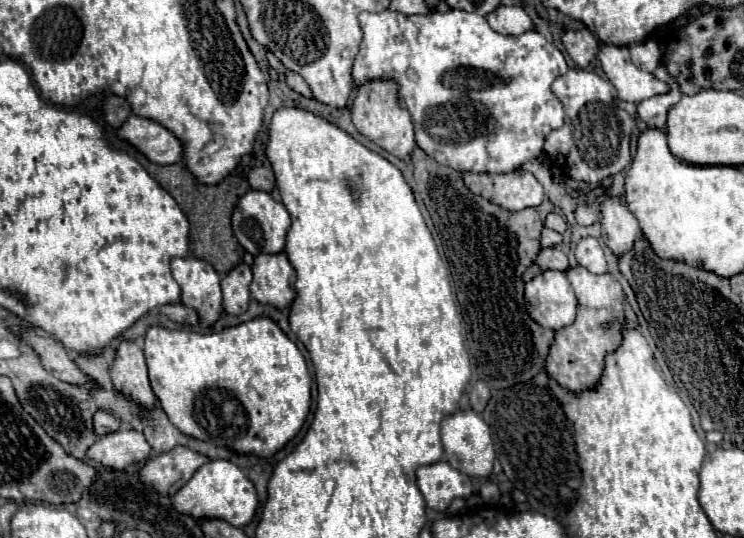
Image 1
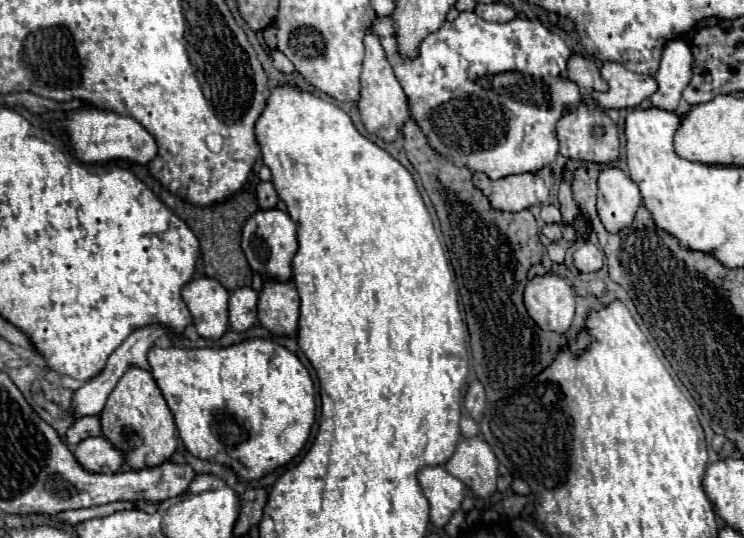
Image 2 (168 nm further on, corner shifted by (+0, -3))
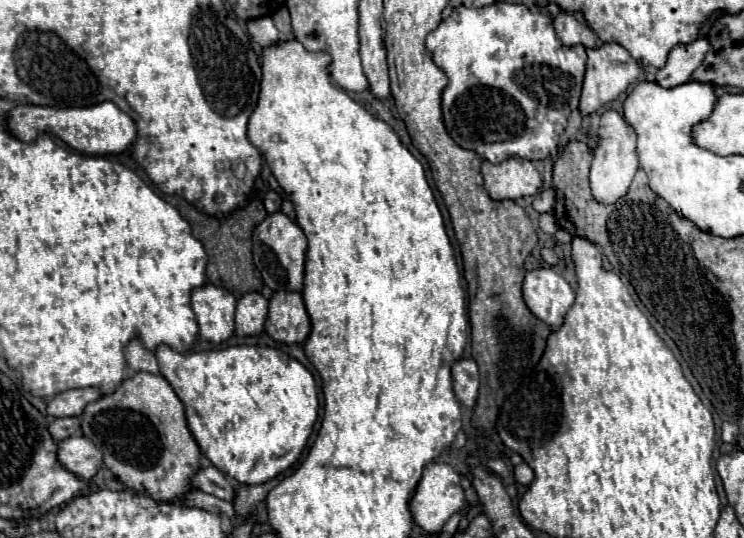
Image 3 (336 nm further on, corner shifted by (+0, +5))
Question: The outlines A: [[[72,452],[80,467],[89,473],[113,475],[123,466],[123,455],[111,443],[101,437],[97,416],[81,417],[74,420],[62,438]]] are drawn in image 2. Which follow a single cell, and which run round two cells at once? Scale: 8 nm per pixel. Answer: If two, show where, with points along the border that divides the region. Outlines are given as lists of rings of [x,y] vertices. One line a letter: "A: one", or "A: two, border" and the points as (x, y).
A: two, border (100, 436), (83, 438), (71, 447)

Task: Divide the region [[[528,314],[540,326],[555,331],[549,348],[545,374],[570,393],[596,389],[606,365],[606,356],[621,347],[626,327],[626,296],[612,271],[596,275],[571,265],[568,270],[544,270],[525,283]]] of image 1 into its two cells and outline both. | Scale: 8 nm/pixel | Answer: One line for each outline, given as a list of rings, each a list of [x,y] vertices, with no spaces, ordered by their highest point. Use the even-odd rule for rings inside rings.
[[[571,265],[565,274],[576,295],[577,315],[572,324],[555,331],[543,371],[567,392],[579,393],[598,387],[604,374],[606,356],[621,347],[623,332],[627,329],[624,321],[626,296],[612,271],[596,275],[584,267]]]
[[[544,270],[524,286],[526,309],[540,326],[558,331],[574,322],[577,299],[565,272]]]

